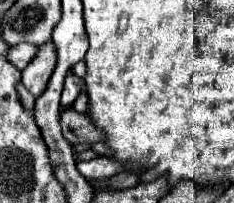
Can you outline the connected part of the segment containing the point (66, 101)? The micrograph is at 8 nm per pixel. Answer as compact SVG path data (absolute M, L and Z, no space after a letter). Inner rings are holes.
M70 69L70 73L66 75L66 81L64 81L62 105L64 105L64 107L72 105L72 103L76 101L76 97L80 95L80 91L82 91L82 79L78 79L78 77L72 73L72 69Z

